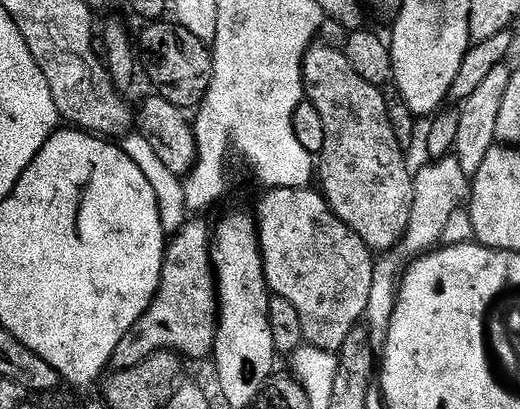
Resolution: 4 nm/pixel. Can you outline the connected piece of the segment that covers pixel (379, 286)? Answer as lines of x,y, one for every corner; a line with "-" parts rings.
455,154
446,155
443,159
428,161
428,164
420,172
417,170
412,180
412,188
414,189
414,205
410,209
410,225
406,225
406,233
391,251
383,252
374,262
374,285
370,285
370,301
366,301
366,313
363,322
366,324
372,346
376,349
383,349
388,343
390,321
396,308
396,294
400,291
400,280
403,279
404,272
408,270
415,259
428,254
440,243
448,219
455,211
461,210
469,198
470,176
462,173
462,165
456,159

